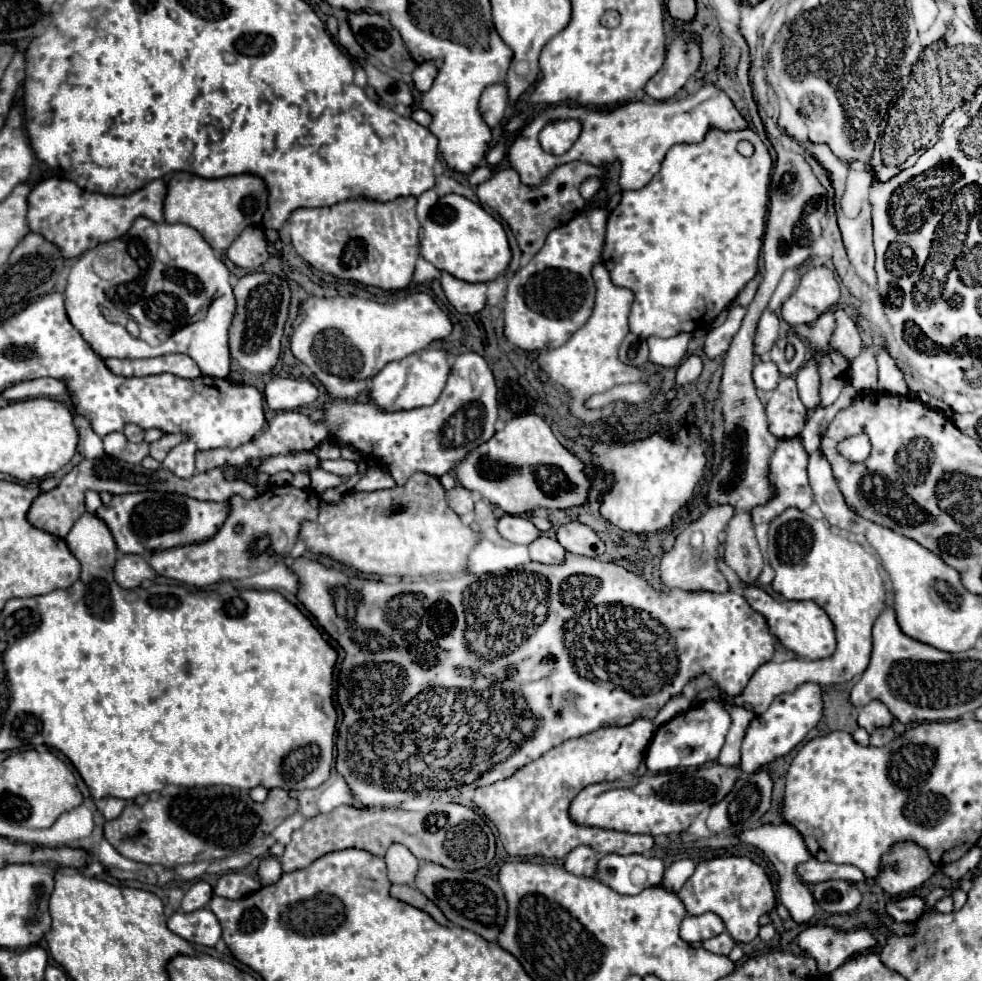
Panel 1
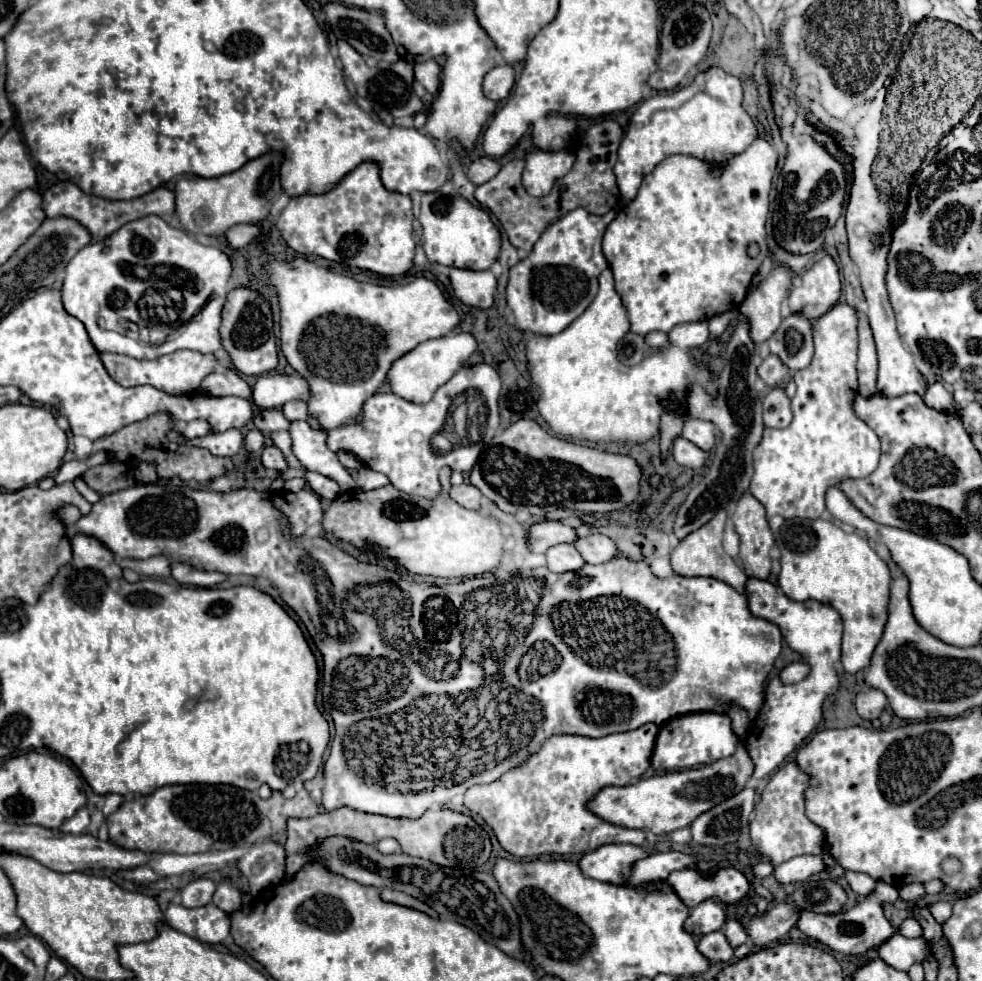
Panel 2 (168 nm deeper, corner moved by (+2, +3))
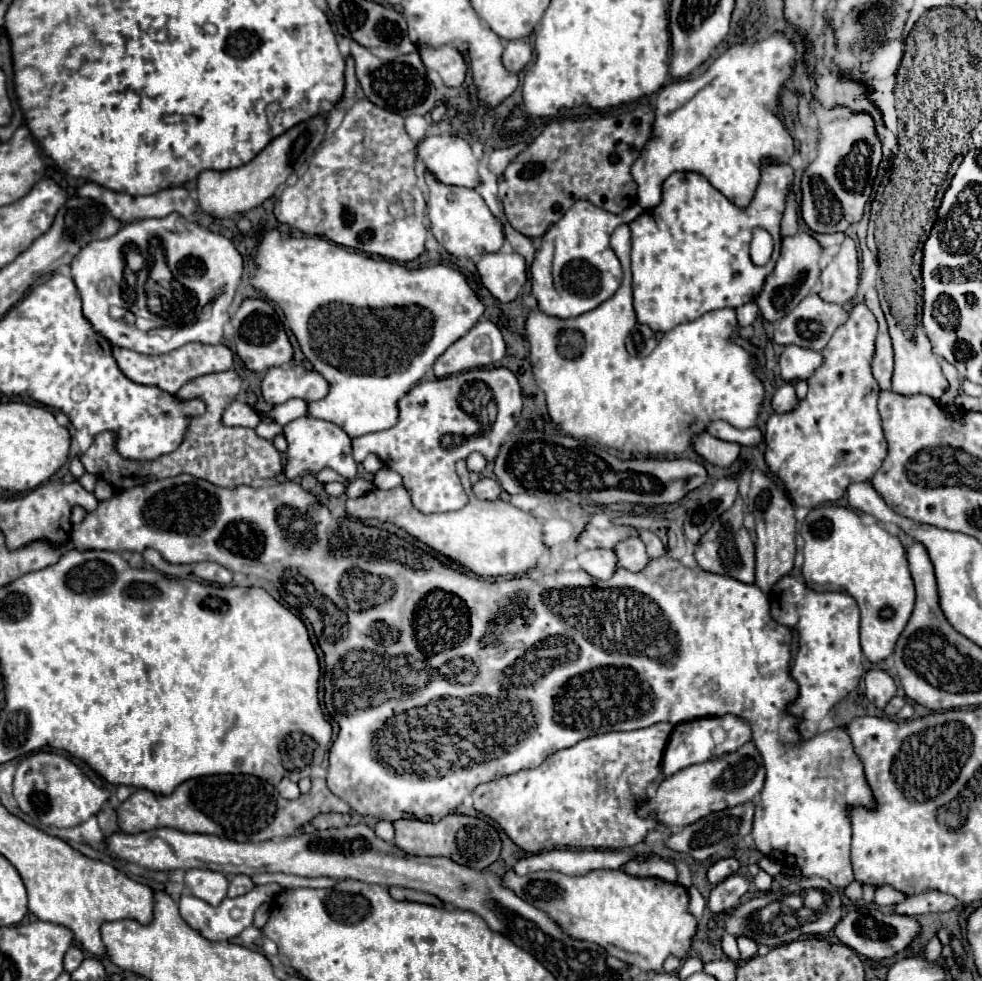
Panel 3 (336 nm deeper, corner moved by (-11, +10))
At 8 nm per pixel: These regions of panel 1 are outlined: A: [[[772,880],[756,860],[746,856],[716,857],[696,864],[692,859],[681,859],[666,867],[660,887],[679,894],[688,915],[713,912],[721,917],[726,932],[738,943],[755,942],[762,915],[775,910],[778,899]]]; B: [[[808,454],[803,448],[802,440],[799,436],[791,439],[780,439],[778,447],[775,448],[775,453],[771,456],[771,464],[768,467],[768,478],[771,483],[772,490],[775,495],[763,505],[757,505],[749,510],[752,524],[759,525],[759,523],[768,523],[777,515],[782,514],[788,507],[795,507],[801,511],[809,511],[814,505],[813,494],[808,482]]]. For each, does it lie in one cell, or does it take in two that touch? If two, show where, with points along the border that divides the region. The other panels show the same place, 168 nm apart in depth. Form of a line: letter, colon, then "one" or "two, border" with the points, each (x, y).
A: two, border (696, 864), (694, 871), (679, 889), (679, 893)
B: one

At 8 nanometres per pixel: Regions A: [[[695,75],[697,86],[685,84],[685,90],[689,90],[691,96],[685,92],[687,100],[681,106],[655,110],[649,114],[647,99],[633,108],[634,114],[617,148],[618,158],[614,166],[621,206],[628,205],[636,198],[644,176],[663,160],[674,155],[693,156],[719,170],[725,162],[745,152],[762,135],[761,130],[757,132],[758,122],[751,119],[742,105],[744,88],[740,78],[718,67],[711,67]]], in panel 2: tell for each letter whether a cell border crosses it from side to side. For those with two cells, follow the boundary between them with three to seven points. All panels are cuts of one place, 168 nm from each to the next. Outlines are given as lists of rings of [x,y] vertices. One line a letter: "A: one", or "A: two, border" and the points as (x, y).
A: one

